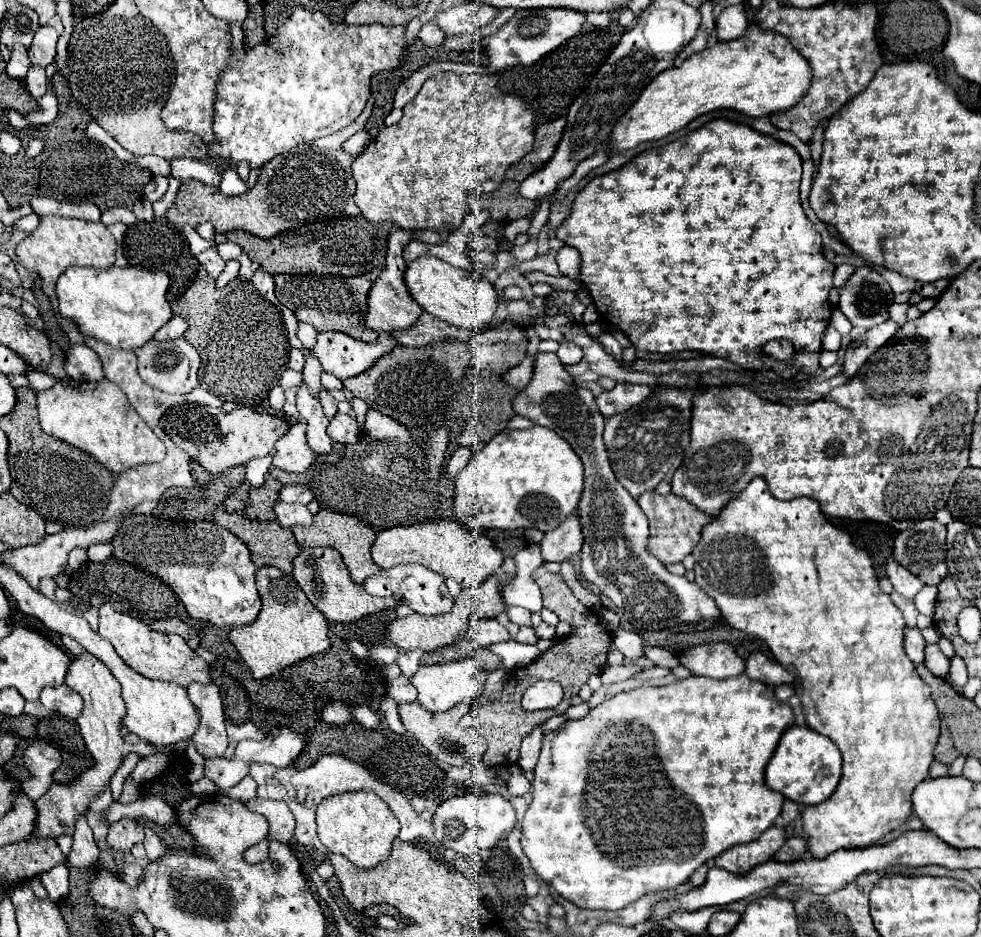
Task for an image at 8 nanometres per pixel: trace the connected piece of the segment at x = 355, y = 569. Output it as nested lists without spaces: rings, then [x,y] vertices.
[[[322,509],[320,513],[314,515],[314,523],[310,527],[300,527],[300,525],[294,525],[294,537],[332,537],[332,543],[330,547],[336,547],[350,571],[350,579],[354,583],[362,583],[366,577],[370,575],[376,575],[380,571],[380,567],[372,561],[370,557],[370,547],[376,539],[376,533],[364,525],[360,519],[352,517],[352,515],[344,515],[344,513],[336,513],[336,511],[328,511],[328,509]]]

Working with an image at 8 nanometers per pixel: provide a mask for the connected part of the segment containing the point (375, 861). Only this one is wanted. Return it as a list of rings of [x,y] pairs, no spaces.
[[[350,791],[332,795],[320,803],[316,811],[318,837],[332,851],[344,855],[360,869],[370,869],[388,859],[392,841],[398,837],[398,819],[390,813],[388,805],[370,791]]]

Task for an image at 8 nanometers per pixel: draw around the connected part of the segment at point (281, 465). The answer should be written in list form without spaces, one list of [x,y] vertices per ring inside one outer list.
[[[300,422],[276,441],[272,459],[276,469],[304,473],[314,463],[314,453],[310,451],[306,439],[306,428],[307,424]]]

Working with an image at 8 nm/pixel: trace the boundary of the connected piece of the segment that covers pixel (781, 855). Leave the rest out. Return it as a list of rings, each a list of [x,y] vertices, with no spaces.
[[[792,837],[788,839],[782,849],[774,855],[774,859],[778,861],[784,861],[784,863],[790,863],[790,861],[798,861],[802,857],[802,849],[806,853],[806,841],[802,837]]]

